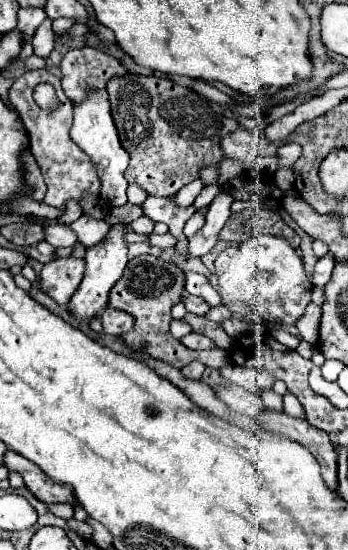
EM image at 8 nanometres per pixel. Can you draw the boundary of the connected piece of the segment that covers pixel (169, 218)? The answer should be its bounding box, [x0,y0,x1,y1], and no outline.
[142,196,194,258]

